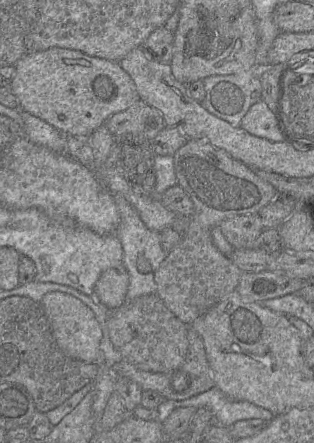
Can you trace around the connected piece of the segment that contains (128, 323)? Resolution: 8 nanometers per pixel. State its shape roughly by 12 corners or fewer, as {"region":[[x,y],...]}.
{"region":[[157,294],[108,321],[121,360],[150,372],[184,362],[188,325]]}

